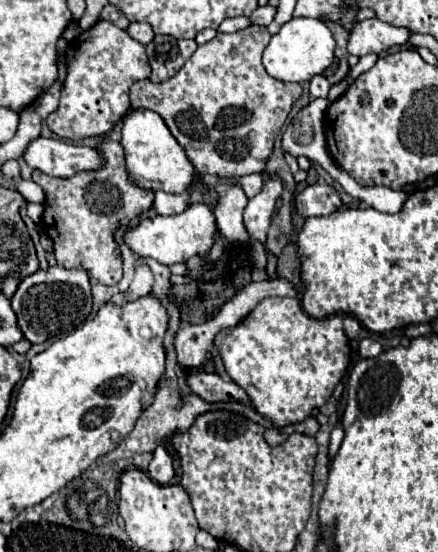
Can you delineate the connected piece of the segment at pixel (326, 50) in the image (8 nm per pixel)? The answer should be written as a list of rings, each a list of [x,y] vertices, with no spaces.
[[[293,17],[289,23],[281,27],[277,35],[271,37],[269,45],[263,51],[263,67],[273,79],[279,81],[293,81],[303,83],[313,79],[315,75],[323,73],[333,63],[333,49],[335,39],[329,31],[329,27],[321,19],[305,19],[305,17]]]

